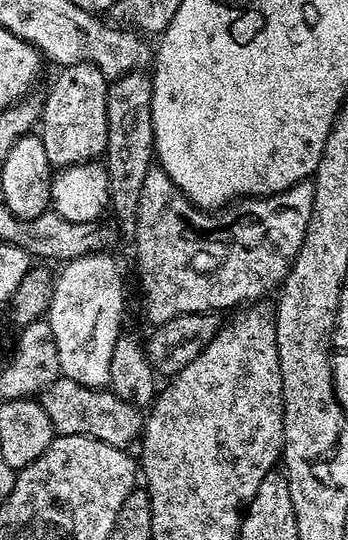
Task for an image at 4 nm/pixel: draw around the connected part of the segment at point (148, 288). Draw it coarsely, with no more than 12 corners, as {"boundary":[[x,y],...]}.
{"boundary":[[142,179],[144,313],[259,302],[306,239],[314,187],[197,209]]}

